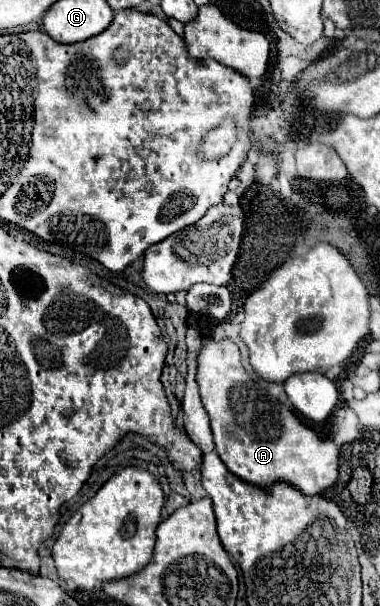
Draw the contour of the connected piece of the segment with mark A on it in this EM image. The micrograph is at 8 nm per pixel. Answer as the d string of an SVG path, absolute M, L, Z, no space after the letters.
M205 341L197 363L197 383L211 417L215 447L233 475L261 489L287 483L309 497L321 495L335 485L341 447L330 438L321 439L283 403L269 401L267 391L245 373L239 347L233 341Z

